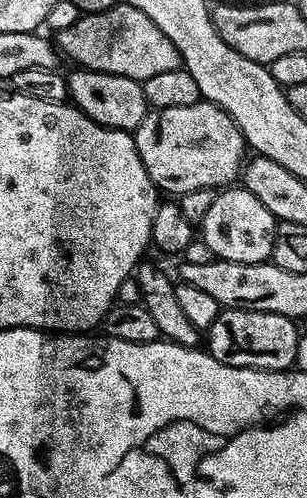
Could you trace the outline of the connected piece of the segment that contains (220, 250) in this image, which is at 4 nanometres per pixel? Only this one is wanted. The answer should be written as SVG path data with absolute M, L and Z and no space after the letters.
M226 188L215 197L208 216L200 224L200 238L207 242L215 258L252 264L265 262L274 253L274 228L276 220L252 192L245 188Z

